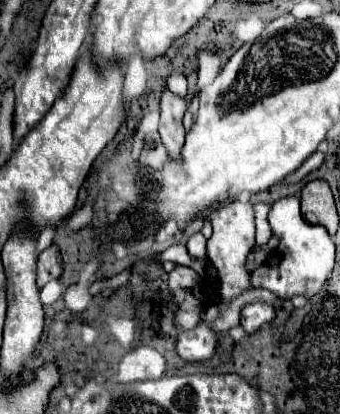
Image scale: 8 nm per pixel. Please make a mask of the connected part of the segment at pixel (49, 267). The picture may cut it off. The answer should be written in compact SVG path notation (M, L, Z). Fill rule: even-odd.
M56 244L42 250L38 254L38 288L42 288L50 280L58 280L62 276L60 268L60 250Z

